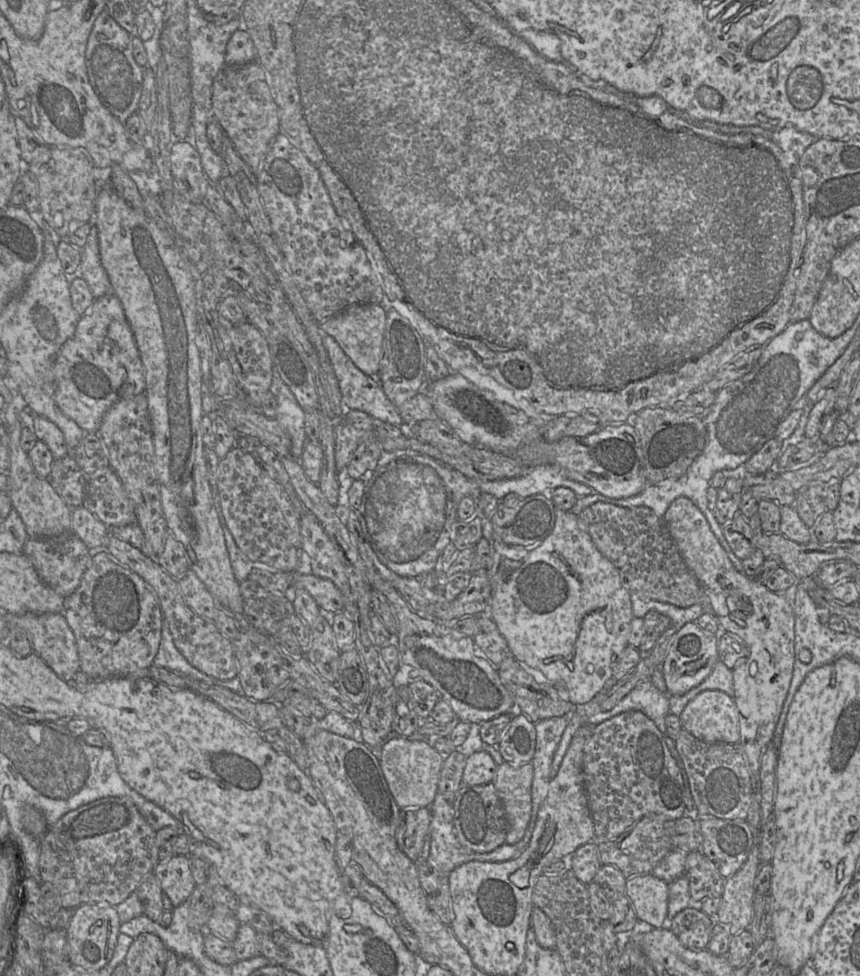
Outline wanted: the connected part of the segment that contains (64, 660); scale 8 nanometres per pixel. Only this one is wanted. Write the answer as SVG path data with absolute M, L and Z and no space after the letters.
M24 613L8 615L8 635L12 628L22 629L29 638L33 652L65 682L71 682L80 670L80 661L75 636L68 626L63 613Z

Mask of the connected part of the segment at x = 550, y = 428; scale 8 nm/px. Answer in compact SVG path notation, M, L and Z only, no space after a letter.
M560 416L544 424L542 435L547 442L553 443L565 437L583 438L601 427L599 423L590 422L582 416Z

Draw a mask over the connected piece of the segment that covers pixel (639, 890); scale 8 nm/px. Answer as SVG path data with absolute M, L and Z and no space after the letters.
M651 873L628 878L625 895L630 899L638 920L662 928L668 911L669 884Z

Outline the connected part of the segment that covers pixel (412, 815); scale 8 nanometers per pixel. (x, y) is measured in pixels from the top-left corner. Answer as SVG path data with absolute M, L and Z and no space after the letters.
M411 806L400 810L399 825L395 833L397 846L416 863L428 834L431 818L430 807Z

